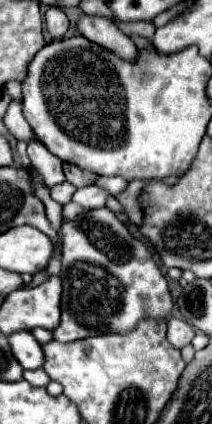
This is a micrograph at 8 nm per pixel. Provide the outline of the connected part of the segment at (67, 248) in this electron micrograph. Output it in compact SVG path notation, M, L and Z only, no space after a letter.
M74 201L62 207L62 319L56 327L56 341L68 343L106 333L128 333L142 319L168 319L174 307L168 283L154 263L148 247L130 235L128 227L108 207L86 211Z

